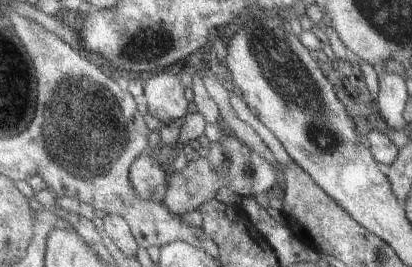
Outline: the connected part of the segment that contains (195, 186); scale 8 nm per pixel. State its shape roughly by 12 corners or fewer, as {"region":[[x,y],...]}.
{"region":[[224,130],[204,158],[170,175],[163,202],[184,216],[223,187],[267,194],[269,160]]}

